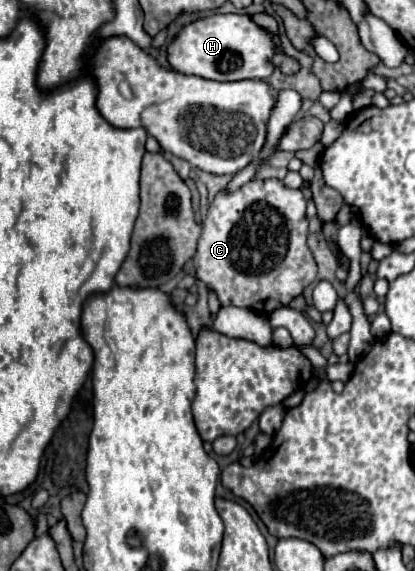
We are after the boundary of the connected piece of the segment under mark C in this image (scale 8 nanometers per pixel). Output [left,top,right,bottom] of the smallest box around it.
[193,180,317,314]

